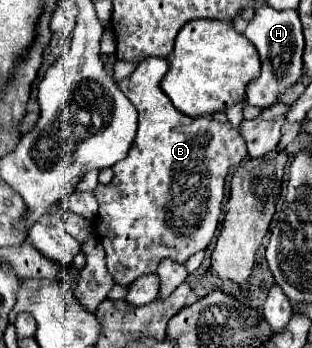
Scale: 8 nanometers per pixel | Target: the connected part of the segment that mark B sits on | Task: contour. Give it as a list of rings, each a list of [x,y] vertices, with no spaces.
[[[145,58],[145,62],[137,64],[135,72],[123,78],[117,86],[129,98],[139,114],[139,128],[135,142],[125,156],[125,160],[113,166],[113,180],[109,184],[97,184],[93,190],[99,202],[99,216],[95,220],[95,232],[99,242],[105,248],[107,272],[115,280],[115,284],[127,286],[135,278],[143,274],[153,274],[157,264],[165,258],[175,262],[187,262],[199,250],[205,250],[219,226],[221,220],[221,204],[225,198],[225,178],[231,166],[241,164],[247,156],[245,142],[239,132],[229,124],[221,124],[215,118],[185,118],[159,88],[161,78],[169,70],[165,58]]]

